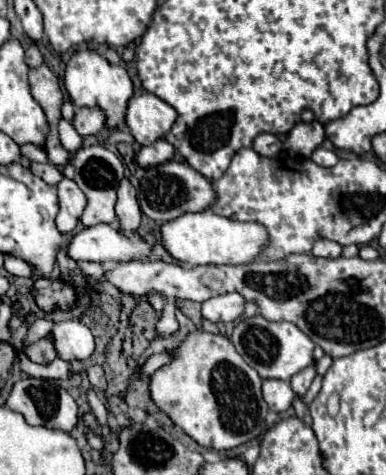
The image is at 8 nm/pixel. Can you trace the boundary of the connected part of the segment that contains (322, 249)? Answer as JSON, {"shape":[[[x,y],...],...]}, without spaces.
{"shape":[[[317,239],[311,251],[315,257],[339,257],[341,255],[341,245],[329,239]]]}

